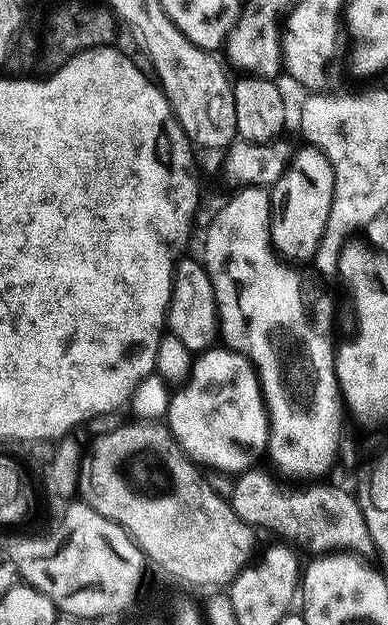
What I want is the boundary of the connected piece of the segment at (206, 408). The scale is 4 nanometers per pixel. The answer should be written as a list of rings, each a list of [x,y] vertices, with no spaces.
[[[216,345],[200,354],[191,364],[191,374],[170,396],[165,422],[171,428],[171,436],[188,459],[204,468],[216,467],[219,471],[242,473],[254,468],[259,458],[267,451],[269,434],[269,412],[259,382],[259,373],[254,363],[245,355],[223,345]]]

